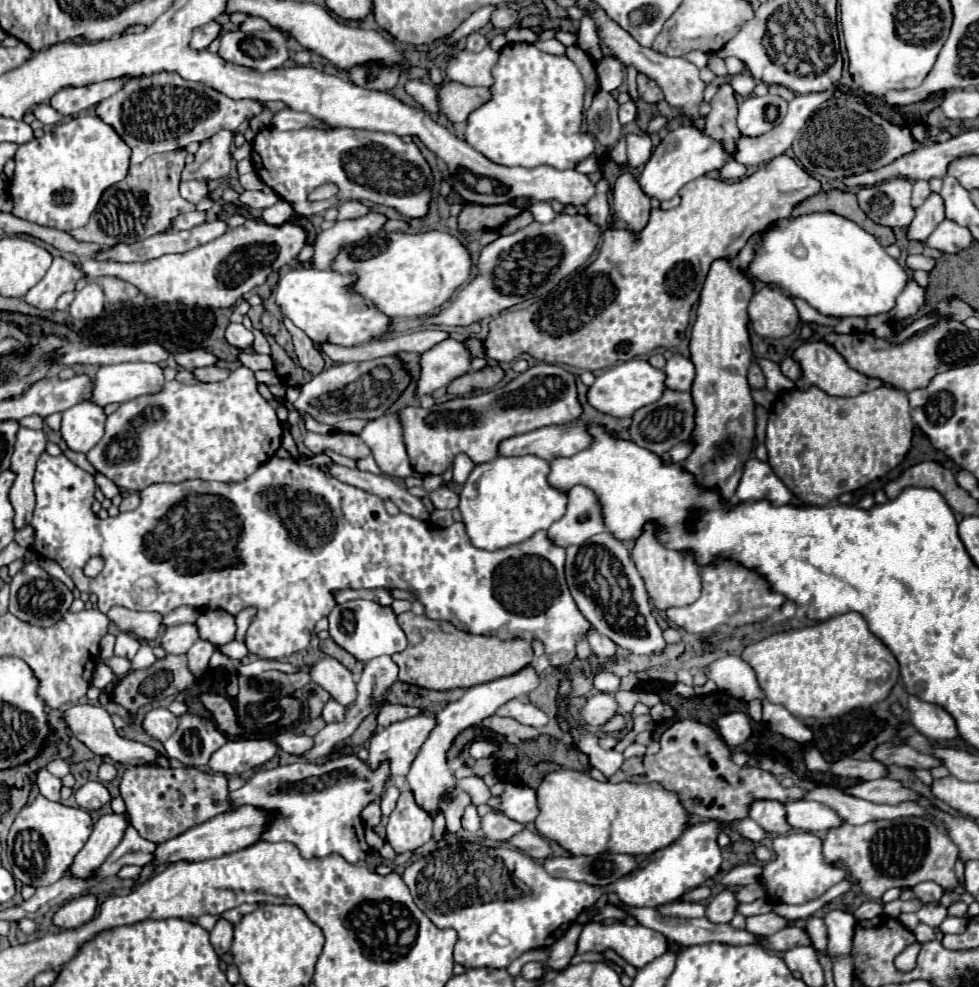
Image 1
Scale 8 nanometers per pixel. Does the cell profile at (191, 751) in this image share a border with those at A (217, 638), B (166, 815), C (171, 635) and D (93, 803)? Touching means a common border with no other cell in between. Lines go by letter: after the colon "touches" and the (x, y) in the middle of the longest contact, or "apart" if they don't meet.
A: apart
B: touches (195, 767)
C: apart
D: apart

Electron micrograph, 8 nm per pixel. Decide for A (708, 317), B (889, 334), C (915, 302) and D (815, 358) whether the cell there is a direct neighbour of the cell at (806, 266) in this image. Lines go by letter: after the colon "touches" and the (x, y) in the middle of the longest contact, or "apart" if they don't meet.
A: touches (750, 277)
B: touches (876, 314)
C: touches (897, 296)
D: apart

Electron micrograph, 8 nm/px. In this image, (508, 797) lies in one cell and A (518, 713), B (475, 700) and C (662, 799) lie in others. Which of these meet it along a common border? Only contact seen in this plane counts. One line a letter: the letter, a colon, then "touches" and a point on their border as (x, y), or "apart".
A: apart
B: apart
C: touches (537, 806)

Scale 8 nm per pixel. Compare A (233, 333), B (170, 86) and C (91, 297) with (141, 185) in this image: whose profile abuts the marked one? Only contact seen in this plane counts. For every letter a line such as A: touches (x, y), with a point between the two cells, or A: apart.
A: apart
B: touches (155, 153)
C: apart

